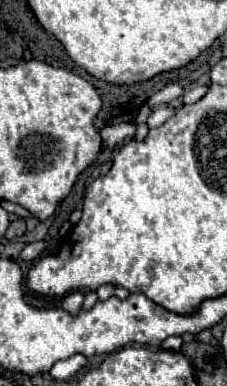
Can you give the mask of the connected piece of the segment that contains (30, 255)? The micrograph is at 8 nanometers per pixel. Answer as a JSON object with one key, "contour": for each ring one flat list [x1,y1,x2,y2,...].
{"contour":[[33,242,33,244,27,244,23,250,21,250,21,254,19,254,19,262,31,262,31,260,35,260,39,254,41,254,41,250,45,248,45,242]]}

